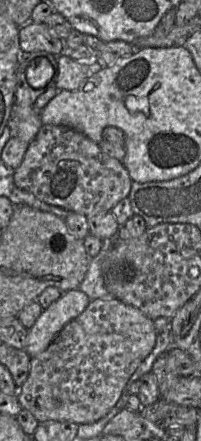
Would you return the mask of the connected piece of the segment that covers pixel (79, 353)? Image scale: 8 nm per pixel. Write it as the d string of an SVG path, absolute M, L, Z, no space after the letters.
M116 298L91 300L86 309L78 317L63 327L63 329L58 333L44 352L31 358L29 375L22 387L19 388L16 393L21 408L28 410L39 423L46 421L69 421L80 425L91 424L98 421L109 413L110 410L116 405L126 384L128 383L128 380L155 346L156 337L157 331L154 326L154 321L148 318L139 309L131 305L124 304Z

